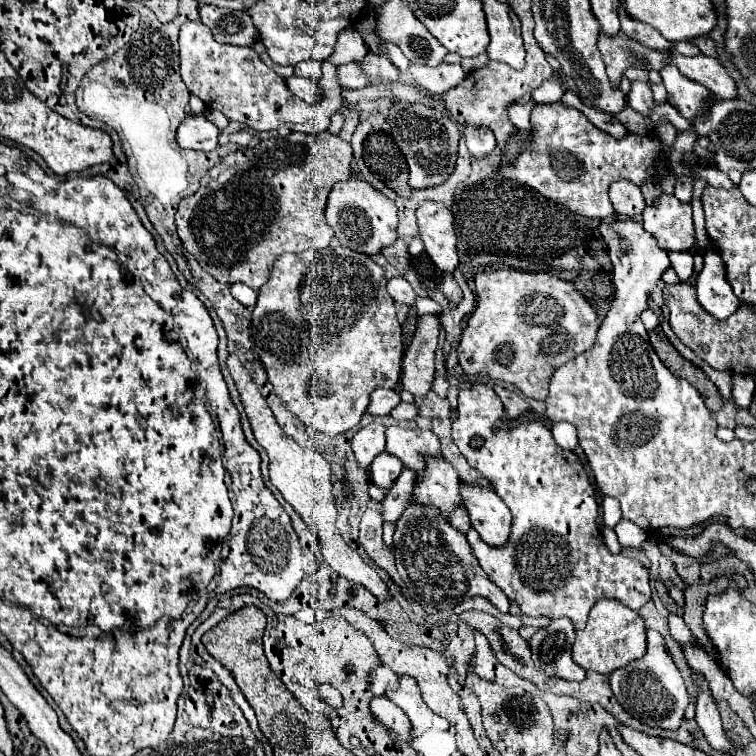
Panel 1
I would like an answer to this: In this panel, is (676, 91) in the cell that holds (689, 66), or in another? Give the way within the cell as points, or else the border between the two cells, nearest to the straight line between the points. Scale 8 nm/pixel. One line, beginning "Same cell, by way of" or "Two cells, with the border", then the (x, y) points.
Two cells, with the border (665, 61), (674, 63), (679, 68), (680, 74), (685, 75), (688, 80), (691, 79), (691, 81), (704, 85), (711, 91), (712, 96)

